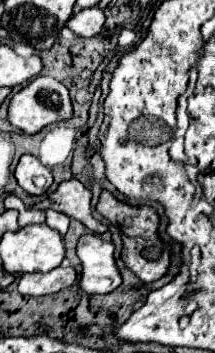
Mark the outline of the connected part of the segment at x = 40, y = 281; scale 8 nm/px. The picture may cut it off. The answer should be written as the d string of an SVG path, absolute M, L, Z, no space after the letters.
M67 264L53 268L47 274L23 274L17 290L25 296L45 296L69 288L75 282L75 270Z

